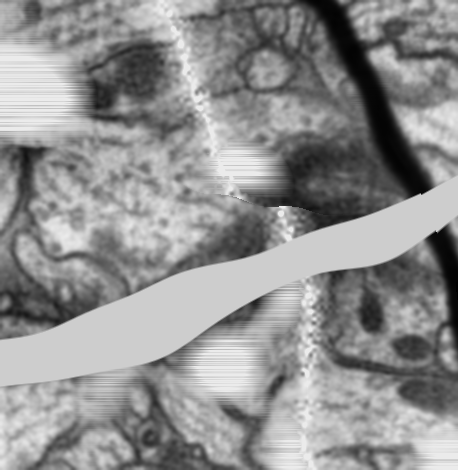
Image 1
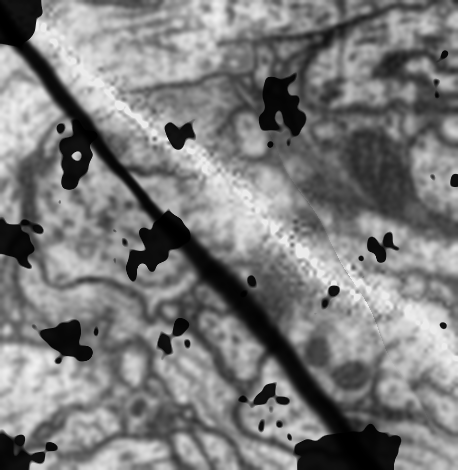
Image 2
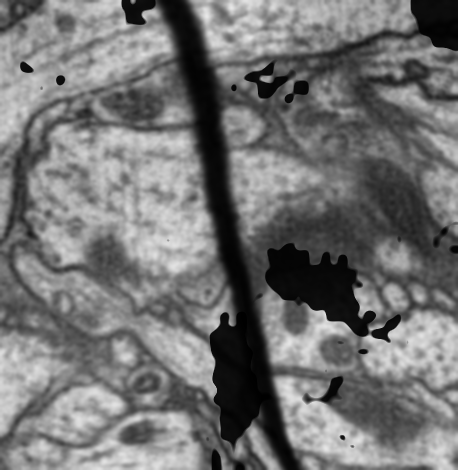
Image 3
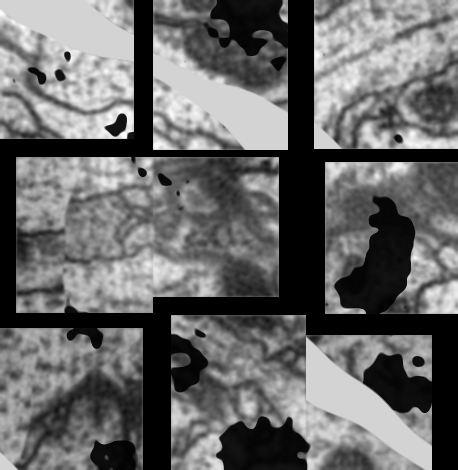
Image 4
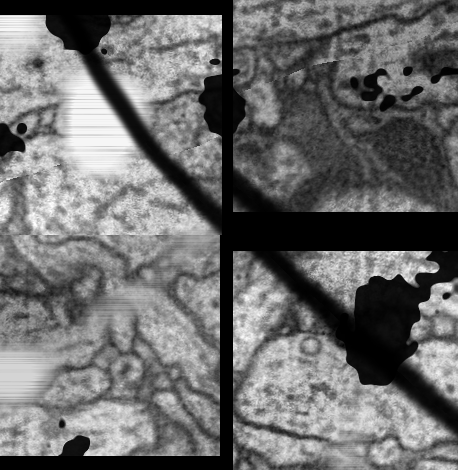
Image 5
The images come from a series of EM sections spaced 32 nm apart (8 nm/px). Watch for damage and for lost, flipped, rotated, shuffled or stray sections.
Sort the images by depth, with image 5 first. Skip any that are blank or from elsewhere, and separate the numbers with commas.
5, 2, 1, 3, 4

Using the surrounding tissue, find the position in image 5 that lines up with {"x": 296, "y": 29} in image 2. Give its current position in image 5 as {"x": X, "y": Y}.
{"x": 296, "y": 36}

